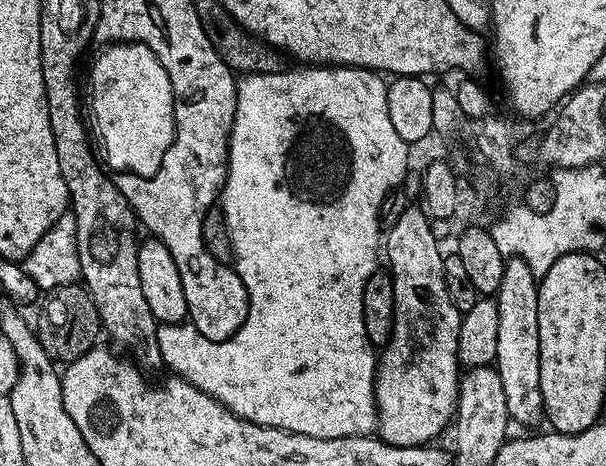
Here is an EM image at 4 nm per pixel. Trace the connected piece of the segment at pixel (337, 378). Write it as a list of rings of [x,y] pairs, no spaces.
[[[305,65],[300,69],[302,71],[286,69],[279,73],[267,73],[266,75],[246,75],[237,84],[235,121],[231,125],[231,133],[229,134],[229,172],[225,178],[225,186],[221,189],[219,206],[225,218],[227,233],[231,237],[231,249],[233,250],[232,266],[235,268],[238,277],[243,281],[243,285],[247,289],[247,297],[249,298],[249,312],[243,321],[243,325],[230,339],[217,342],[213,338],[204,337],[203,333],[199,333],[192,323],[188,321],[184,323],[162,323],[157,328],[156,341],[159,343],[159,349],[161,350],[162,364],[166,368],[169,366],[173,370],[170,372],[174,376],[186,379],[199,389],[203,389],[205,393],[218,399],[226,409],[235,412],[241,419],[258,423],[264,427],[274,427],[275,429],[283,429],[291,433],[299,433],[307,437],[334,439],[335,437],[351,437],[352,435],[369,435],[377,426],[377,398],[375,397],[373,385],[377,381],[378,356],[375,354],[373,344],[370,343],[367,337],[367,325],[363,325],[363,289],[367,289],[367,281],[371,277],[371,273],[375,273],[379,269],[377,255],[379,259],[379,248],[383,243],[383,228],[378,219],[380,206],[383,205],[383,201],[389,192],[400,188],[405,182],[406,175],[410,174],[409,151],[411,151],[411,147],[410,144],[403,141],[403,137],[399,137],[399,132],[395,130],[395,125],[391,125],[391,117],[387,117],[387,93],[389,88],[386,80],[381,80],[384,78],[378,72],[368,71],[365,67],[335,67],[332,65]]]

